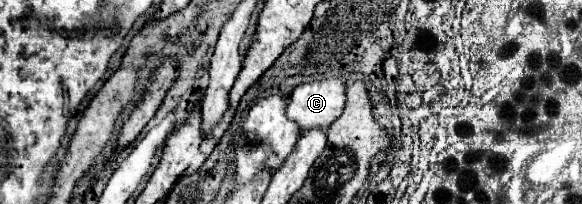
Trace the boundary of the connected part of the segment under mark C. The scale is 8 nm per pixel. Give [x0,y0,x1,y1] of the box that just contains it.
[288,78,346,130]

